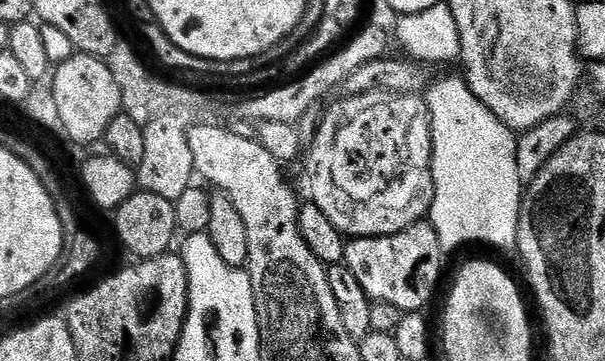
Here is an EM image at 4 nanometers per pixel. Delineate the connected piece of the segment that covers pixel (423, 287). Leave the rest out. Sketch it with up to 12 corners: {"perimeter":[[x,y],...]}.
{"perimeter":[[422,219],[352,238],[343,264],[370,301],[421,311],[441,281]]}

